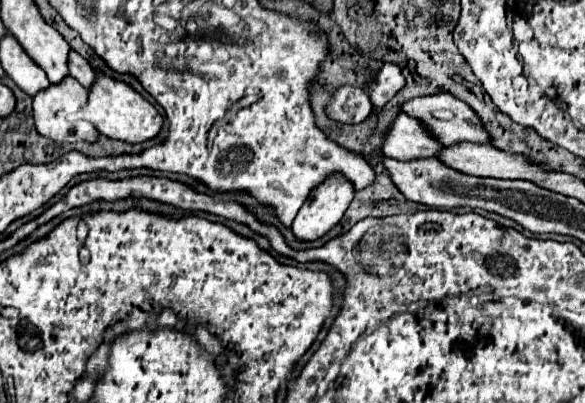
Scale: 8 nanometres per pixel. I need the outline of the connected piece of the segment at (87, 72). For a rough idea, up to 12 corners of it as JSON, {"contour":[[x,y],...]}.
{"contour":[[70,51],[70,75],[86,89],[94,83],[94,69]]}

